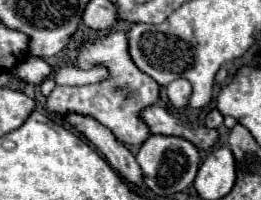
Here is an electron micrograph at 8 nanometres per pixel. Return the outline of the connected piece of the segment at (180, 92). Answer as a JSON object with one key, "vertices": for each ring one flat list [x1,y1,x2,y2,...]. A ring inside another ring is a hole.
{"vertices":[[184,78,174,80,166,86,166,90,168,90,168,100,172,106,176,106,176,108,188,106,188,98,192,94,192,84,188,80,184,80]]}

